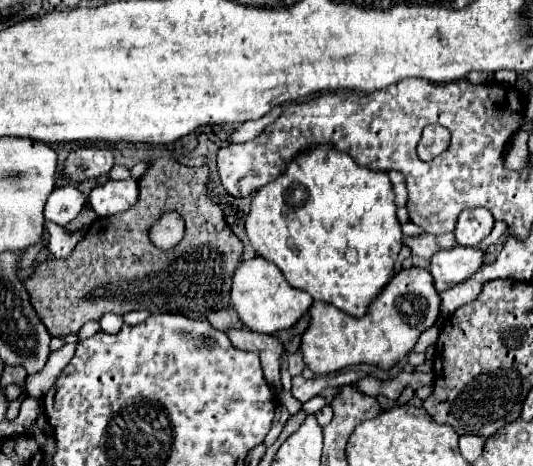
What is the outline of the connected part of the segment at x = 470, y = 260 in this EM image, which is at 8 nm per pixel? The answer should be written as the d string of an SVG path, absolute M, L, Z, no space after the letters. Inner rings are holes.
M455 246L451 250L439 250L431 256L431 274L435 278L437 292L453 288L463 282L483 264L483 252L477 248Z

